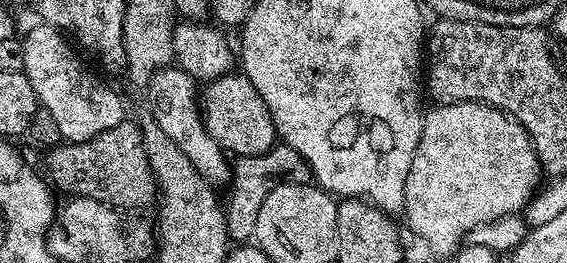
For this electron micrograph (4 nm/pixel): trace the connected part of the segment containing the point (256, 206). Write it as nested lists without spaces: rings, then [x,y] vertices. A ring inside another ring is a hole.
[[[277,143],[269,151],[252,157],[240,157],[234,162],[229,173],[231,194],[225,197],[225,220],[230,240],[243,243],[255,232],[257,211],[261,211],[261,203],[265,203],[265,195],[274,185],[280,183],[303,183],[308,180],[309,170],[305,159],[293,151],[293,147]]]

